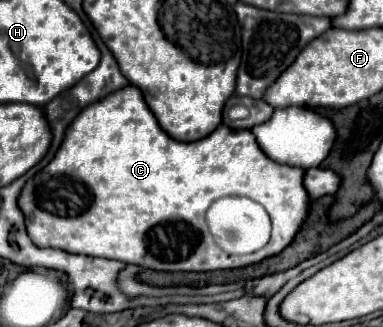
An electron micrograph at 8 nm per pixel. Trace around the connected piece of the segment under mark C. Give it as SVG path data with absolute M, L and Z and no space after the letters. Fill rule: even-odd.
M126 86L90 104L76 116L54 160L28 180L18 202L26 216L28 234L40 248L48 246L72 254L112 258L150 270L208 272L262 262L280 254L294 240L310 210L304 172L304 168L270 160L250 130L232 130L222 124L202 140L178 142L160 128L144 102L142 90L138 86ZM222 196L246 196L266 208L272 220L272 238L264 248L246 256L234 256L226 254L214 242L206 224L206 210Z

